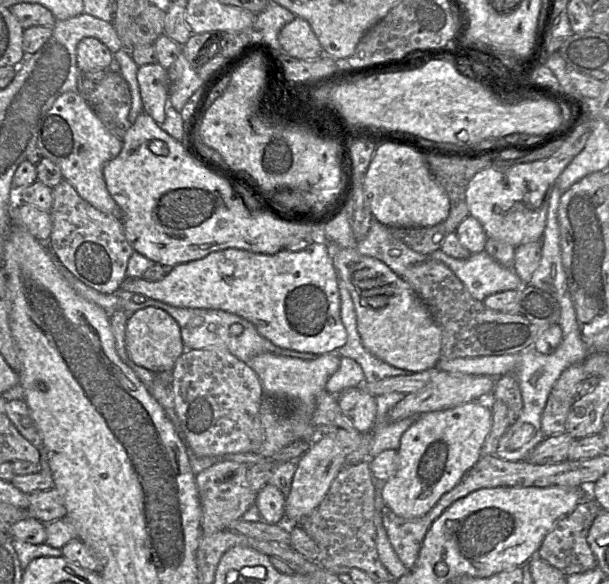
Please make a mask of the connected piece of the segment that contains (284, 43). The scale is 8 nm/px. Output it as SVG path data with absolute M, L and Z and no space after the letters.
M301 17L284 25L278 40L285 53L297 59L314 60L324 55L311 25Z

